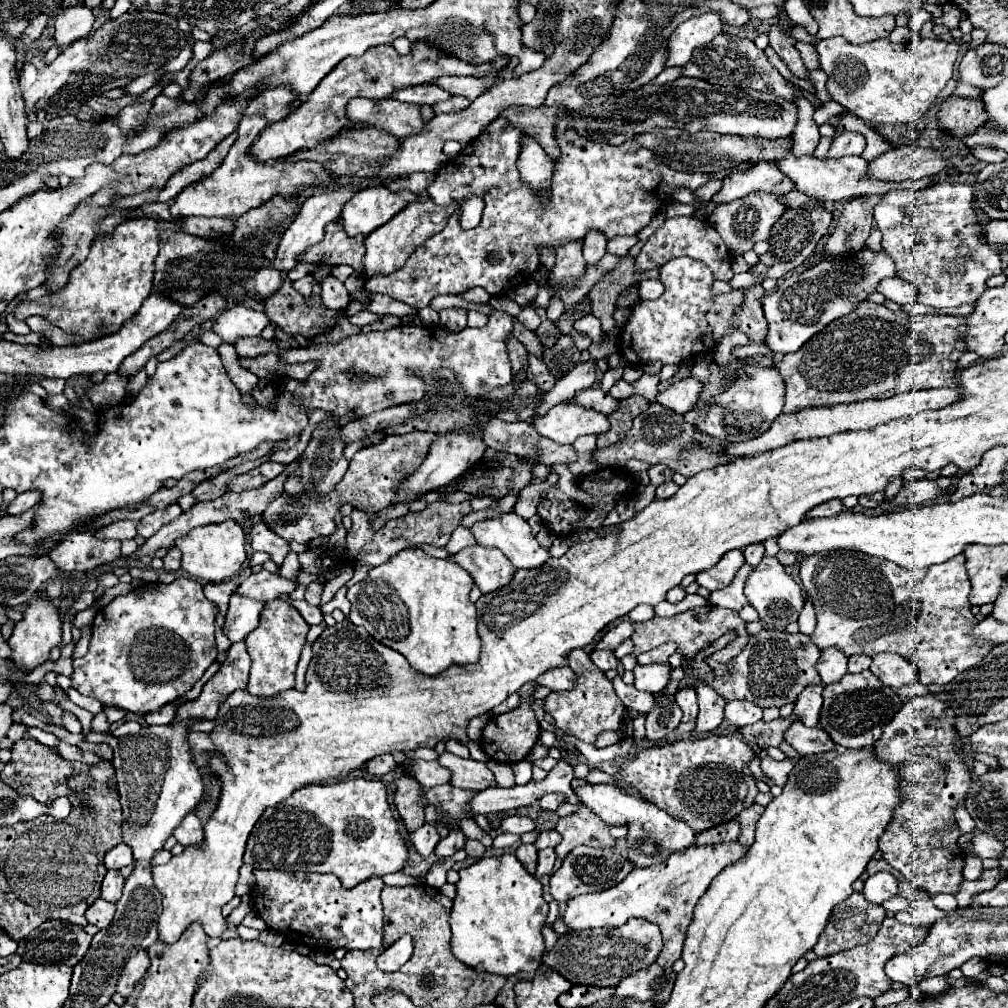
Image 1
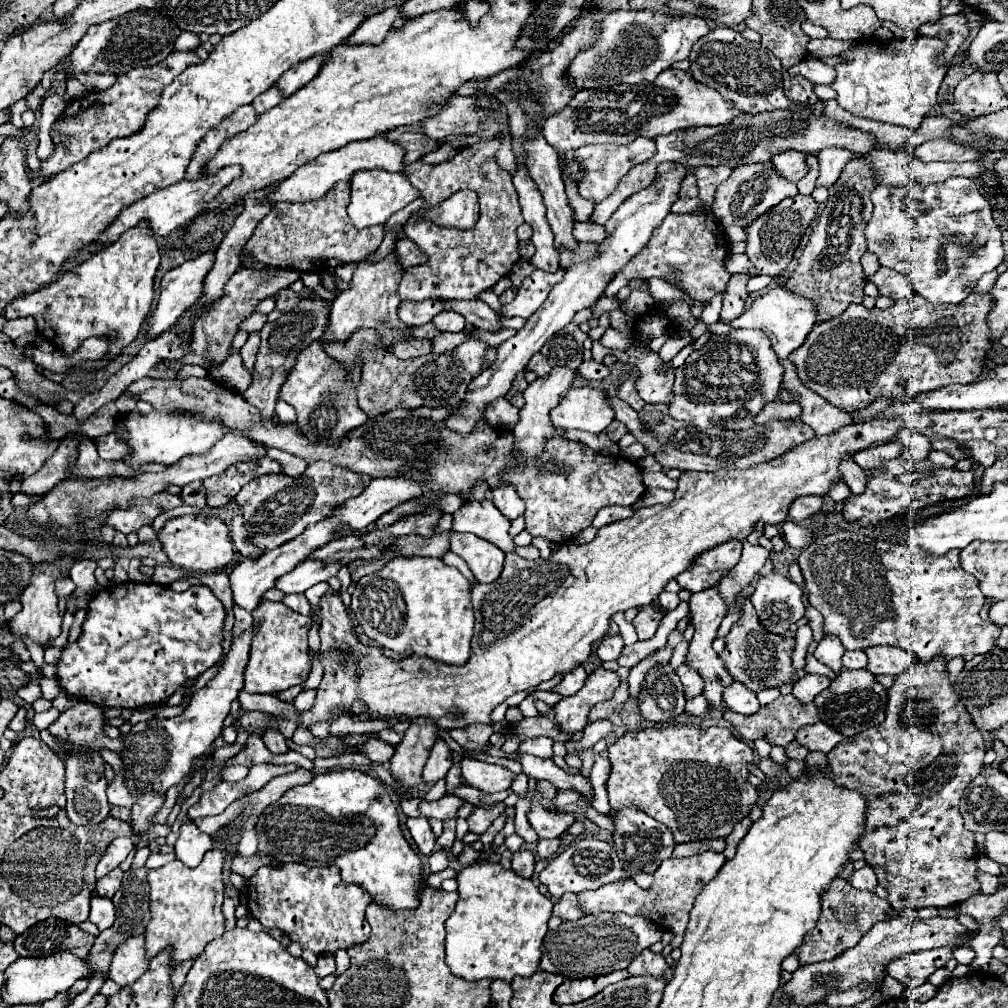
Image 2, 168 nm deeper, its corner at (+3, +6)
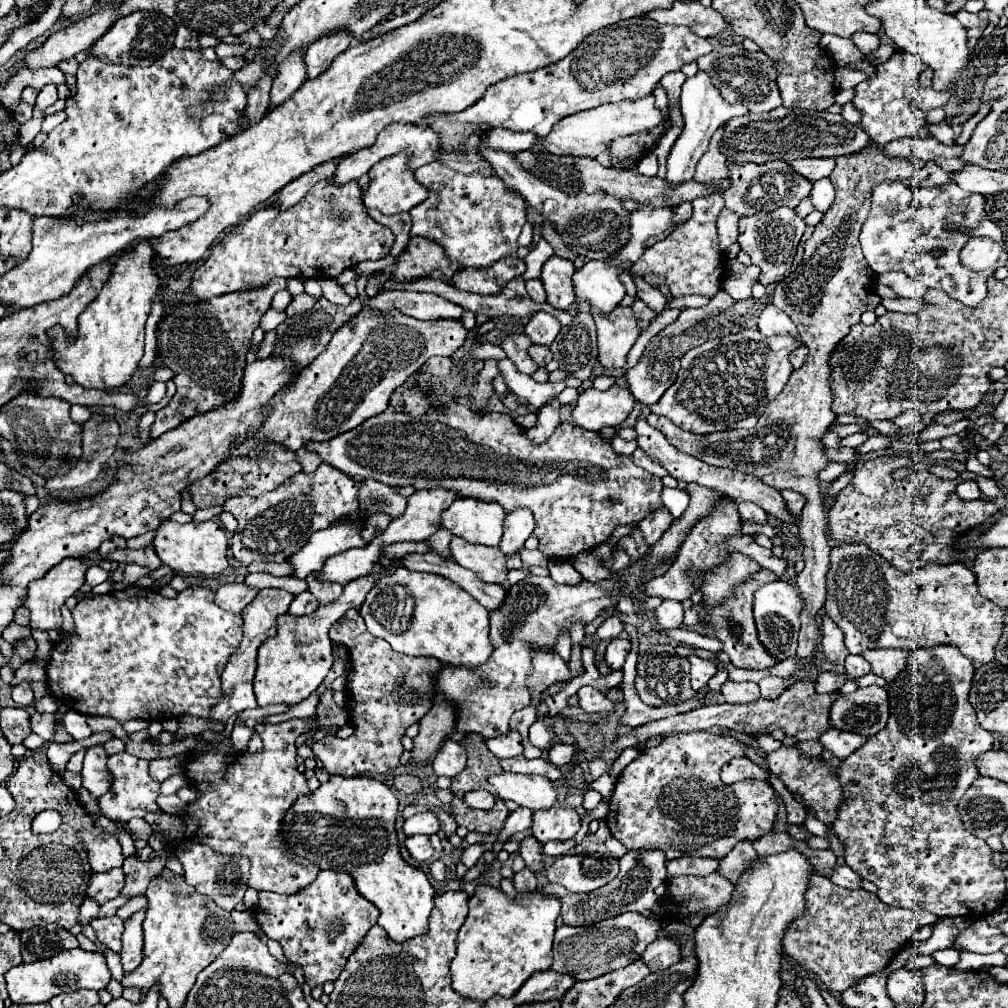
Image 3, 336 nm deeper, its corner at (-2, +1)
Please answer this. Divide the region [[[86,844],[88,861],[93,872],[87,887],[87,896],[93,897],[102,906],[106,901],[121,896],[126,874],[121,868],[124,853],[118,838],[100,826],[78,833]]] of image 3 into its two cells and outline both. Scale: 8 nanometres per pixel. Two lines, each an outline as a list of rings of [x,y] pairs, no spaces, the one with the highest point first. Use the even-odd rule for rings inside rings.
[[[100,826],[78,833],[86,844],[88,861],[93,873],[106,873],[124,864],[124,853],[118,838]]]
[[[115,868],[106,873],[93,873],[87,887],[87,896],[93,897],[102,906],[106,901],[121,896],[125,887],[126,874],[122,868]]]

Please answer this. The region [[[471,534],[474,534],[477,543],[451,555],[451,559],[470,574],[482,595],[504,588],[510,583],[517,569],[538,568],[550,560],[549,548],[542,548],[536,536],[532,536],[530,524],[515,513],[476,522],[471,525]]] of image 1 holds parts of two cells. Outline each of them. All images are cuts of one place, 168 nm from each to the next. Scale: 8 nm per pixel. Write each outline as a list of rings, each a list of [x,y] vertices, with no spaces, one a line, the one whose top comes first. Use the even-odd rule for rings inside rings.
[[[507,513],[492,519],[476,522],[471,525],[471,534],[475,541],[486,548],[497,548],[516,569],[530,570],[545,565],[550,560],[549,548],[542,548],[536,536],[532,536],[532,528],[524,518],[515,513]]]
[[[478,543],[451,555],[451,559],[470,574],[482,595],[504,588],[517,572],[500,550]]]

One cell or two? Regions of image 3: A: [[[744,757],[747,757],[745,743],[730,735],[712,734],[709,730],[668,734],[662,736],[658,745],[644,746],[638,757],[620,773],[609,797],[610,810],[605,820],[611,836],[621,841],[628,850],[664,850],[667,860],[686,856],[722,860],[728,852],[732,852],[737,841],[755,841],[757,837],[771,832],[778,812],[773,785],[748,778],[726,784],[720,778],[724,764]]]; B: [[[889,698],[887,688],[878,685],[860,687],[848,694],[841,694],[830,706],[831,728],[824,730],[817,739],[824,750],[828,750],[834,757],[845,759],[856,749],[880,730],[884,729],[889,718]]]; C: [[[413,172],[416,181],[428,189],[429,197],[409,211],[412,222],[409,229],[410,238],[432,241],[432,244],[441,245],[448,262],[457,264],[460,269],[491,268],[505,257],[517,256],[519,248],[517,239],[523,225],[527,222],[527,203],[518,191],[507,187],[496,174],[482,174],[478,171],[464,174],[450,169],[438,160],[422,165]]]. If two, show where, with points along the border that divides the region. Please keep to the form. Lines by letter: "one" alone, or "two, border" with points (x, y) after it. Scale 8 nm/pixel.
A: one
B: two, border (831, 728), (835, 727), (839, 730), (854, 732), (866, 738)
C: one

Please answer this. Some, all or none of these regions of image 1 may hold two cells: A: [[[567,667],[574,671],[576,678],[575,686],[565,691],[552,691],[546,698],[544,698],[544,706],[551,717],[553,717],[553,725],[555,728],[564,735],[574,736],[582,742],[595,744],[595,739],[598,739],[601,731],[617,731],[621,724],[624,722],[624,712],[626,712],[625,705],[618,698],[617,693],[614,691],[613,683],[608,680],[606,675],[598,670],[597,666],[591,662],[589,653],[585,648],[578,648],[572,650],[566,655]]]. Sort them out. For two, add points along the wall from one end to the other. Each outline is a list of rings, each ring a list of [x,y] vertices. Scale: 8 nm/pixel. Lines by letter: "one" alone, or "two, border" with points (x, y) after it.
A: one

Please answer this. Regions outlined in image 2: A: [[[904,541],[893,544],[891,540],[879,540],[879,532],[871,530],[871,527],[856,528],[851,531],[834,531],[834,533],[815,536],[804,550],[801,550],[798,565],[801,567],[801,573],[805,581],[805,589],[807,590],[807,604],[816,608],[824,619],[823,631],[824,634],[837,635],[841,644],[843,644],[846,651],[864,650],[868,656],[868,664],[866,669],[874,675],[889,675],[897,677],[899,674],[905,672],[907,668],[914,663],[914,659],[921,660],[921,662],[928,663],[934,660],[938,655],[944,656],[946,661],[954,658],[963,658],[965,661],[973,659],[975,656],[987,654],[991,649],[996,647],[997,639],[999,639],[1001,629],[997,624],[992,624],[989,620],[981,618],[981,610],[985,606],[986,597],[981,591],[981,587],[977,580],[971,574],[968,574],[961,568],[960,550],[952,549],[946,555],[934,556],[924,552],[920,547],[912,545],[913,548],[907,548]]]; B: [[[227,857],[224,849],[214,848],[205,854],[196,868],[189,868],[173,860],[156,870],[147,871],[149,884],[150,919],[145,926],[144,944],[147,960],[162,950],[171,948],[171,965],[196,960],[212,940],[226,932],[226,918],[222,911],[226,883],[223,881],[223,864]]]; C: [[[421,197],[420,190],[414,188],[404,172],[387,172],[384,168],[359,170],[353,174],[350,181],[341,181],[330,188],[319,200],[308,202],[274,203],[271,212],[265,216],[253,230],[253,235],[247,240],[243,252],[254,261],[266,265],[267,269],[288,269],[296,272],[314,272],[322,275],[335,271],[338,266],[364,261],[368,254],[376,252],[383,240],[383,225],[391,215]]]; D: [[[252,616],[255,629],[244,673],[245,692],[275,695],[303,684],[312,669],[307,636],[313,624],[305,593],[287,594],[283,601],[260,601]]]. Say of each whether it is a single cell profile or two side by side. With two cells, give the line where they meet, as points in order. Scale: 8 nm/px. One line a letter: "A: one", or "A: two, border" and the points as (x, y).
A: two, border (863, 649), (871, 645), (895, 645), (906, 649), (914, 658)
B: one
C: two, border (350, 181), (349, 202), (346, 208), (350, 221), (359, 228), (375, 224), (382, 225)
D: two, border (281, 601), (292, 610), (300, 614), (309, 615)

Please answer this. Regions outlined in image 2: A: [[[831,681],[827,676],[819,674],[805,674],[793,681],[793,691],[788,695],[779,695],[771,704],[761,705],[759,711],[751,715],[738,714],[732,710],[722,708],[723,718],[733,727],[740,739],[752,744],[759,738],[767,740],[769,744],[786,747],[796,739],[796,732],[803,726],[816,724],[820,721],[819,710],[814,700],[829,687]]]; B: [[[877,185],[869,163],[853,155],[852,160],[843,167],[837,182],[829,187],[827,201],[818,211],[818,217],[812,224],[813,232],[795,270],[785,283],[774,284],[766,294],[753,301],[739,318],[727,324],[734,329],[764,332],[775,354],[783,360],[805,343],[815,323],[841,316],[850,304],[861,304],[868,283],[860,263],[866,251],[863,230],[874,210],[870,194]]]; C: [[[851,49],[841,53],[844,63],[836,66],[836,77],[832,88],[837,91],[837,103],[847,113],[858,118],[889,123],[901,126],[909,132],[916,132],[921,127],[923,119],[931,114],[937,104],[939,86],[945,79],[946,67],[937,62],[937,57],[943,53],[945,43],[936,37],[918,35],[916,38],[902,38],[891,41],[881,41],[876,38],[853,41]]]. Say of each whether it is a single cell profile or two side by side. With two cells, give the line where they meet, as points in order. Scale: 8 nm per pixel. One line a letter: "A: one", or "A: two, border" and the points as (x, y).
A: two, border (792, 692), (797, 699), (804, 703), (813, 702)
B: two, border (782, 286), (793, 294), (810, 299), (814, 303), (816, 322)
C: one

